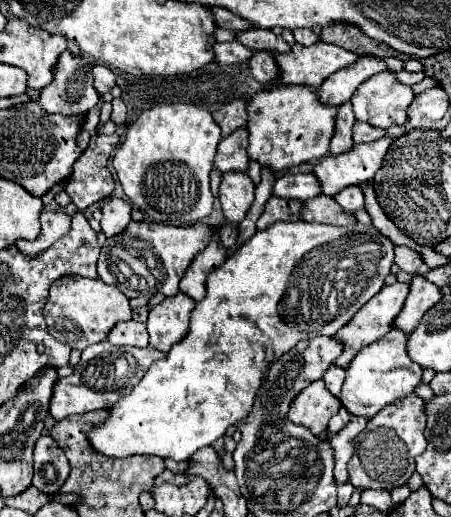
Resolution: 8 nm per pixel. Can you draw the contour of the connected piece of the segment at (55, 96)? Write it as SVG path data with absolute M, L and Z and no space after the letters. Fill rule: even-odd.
M65 50L57 64L53 66L53 80L51 84L47 84L41 90L41 98L39 104L49 112L49 114L63 114L63 116L73 116L73 114L87 114L93 106L97 106L99 102L99 94L93 88L93 76L91 76L91 66L93 62L81 58L81 54L73 54L69 50ZM81 74L89 74L81 76Z

